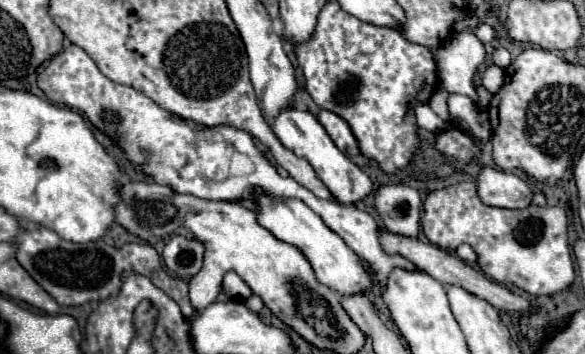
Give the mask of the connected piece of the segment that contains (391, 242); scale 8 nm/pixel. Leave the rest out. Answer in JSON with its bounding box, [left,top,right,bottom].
[378,229,530,311]

